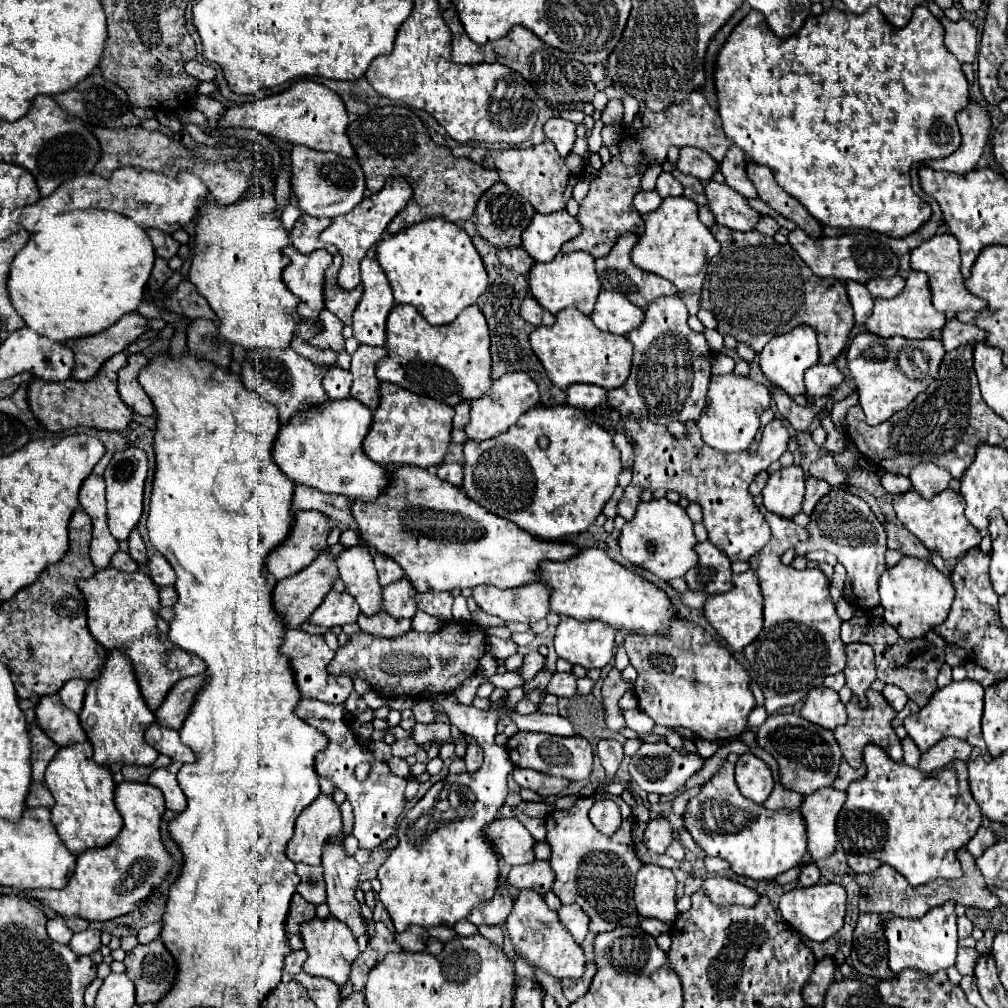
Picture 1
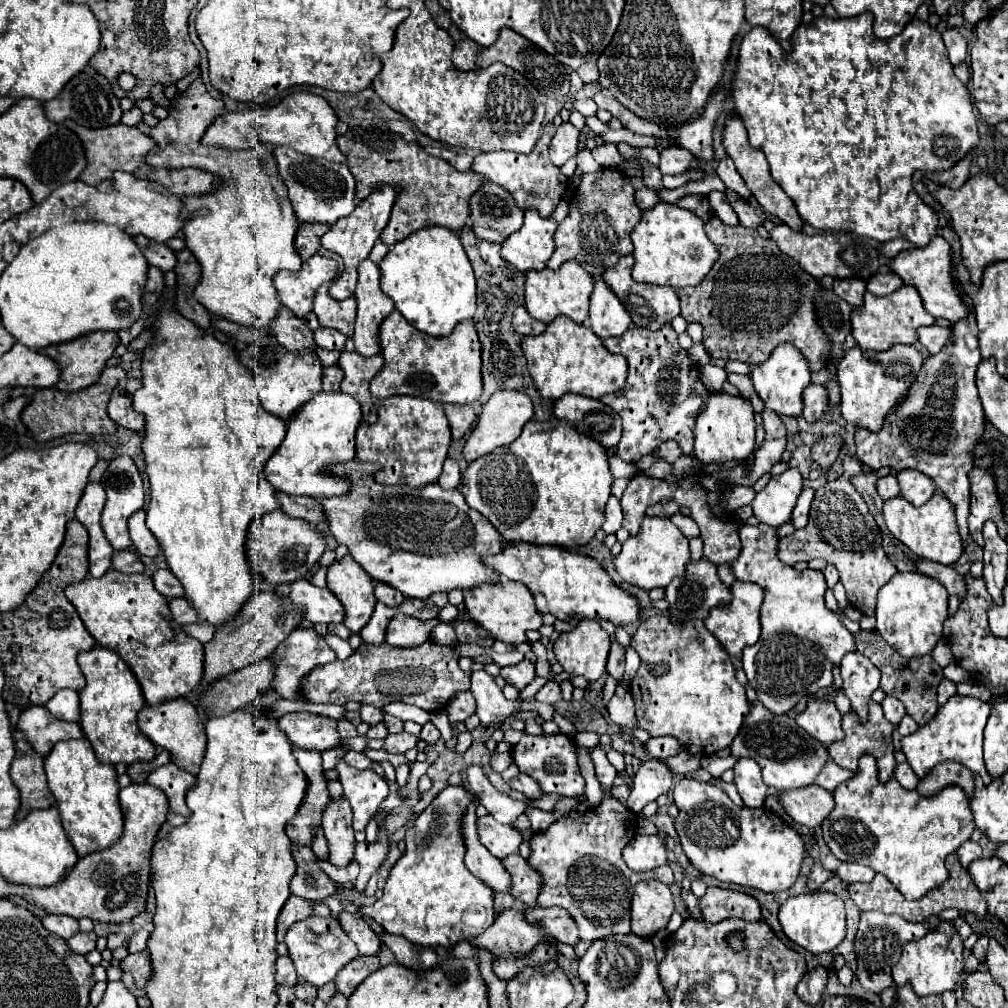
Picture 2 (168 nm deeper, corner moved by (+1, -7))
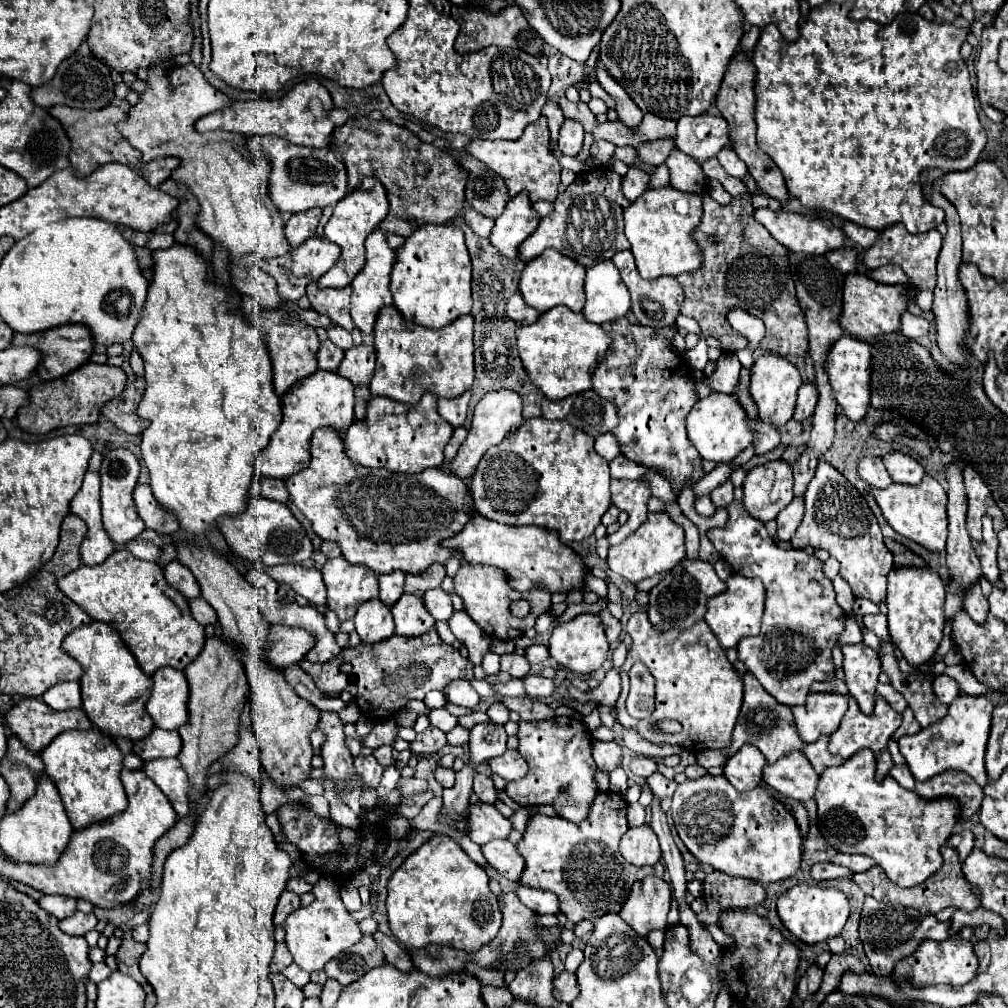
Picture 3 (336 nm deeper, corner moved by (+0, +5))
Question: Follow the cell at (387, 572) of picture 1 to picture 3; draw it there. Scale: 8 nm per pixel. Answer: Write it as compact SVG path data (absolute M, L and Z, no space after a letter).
M402 571L378 575L378 585L380 585L380 601L392 607L404 593L404 575Z

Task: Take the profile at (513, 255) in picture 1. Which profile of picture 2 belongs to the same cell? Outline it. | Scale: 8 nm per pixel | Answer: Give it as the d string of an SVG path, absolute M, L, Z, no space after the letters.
M481 241L479 243L479 253L491 267L505 267L507 265L505 259L501 259L501 245L499 243Z

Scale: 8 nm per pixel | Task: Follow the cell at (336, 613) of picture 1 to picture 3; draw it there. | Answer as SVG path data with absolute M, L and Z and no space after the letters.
M284 563L278 567L262 569L278 583L288 583L296 595L308 601L308 605L326 605L326 585L318 569L302 567L300 563Z

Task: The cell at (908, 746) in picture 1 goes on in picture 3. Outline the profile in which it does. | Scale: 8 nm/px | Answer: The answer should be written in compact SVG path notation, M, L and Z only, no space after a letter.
M894 765L892 769L890 769L890 777L894 777L904 789L914 789L914 777L910 775L910 769L906 767L906 765Z

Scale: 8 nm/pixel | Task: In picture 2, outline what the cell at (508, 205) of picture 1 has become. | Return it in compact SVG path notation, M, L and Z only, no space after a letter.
M485 181L471 197L473 231L479 241L503 243L513 231L521 229L523 213L509 191L493 181Z

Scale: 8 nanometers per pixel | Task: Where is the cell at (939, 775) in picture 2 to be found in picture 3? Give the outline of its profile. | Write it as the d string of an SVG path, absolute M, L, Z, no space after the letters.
M946 771L942 775L936 775L934 779L928 779L926 783L916 783L914 793L918 793L926 801L942 797L960 799L958 805L962 819L970 819L978 811L984 797L982 787L978 787L974 779L958 771Z

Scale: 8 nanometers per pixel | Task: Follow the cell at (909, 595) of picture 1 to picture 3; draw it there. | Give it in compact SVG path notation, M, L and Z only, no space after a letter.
M928 567L892 569L888 577L888 629L894 645L902 651L912 667L928 663L942 641L944 629L944 583L940 575Z

